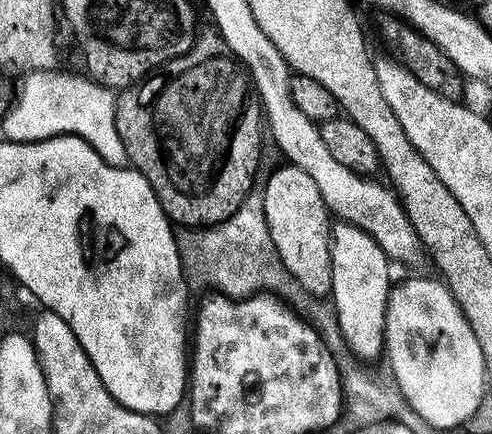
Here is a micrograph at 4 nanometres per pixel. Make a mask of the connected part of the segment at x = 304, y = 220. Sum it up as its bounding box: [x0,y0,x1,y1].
[263,165,332,298]

